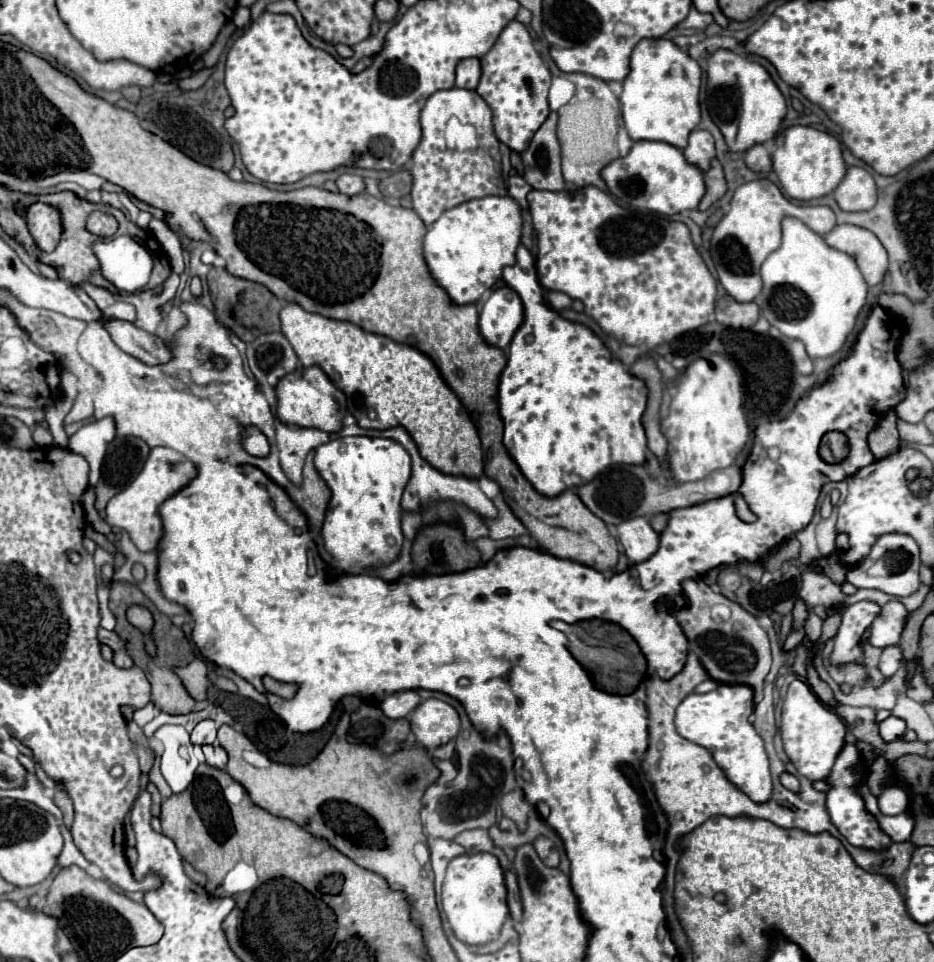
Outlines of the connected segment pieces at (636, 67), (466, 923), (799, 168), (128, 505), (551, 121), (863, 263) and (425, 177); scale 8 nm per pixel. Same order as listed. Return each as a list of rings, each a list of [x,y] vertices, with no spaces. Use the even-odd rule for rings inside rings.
[[[642,39],[632,51],[630,71],[622,85],[624,85],[624,89],[620,93],[622,119],[624,119],[624,127],[630,135],[630,139],[634,139],[634,141],[640,141],[640,139],[664,141],[664,143],[684,149],[688,143],[690,131],[696,129],[700,123],[700,103],[698,103],[700,65],[670,39]]]
[[[492,853],[460,855],[446,871],[442,887],[442,909],[454,935],[466,945],[484,945],[496,941],[508,915],[506,881],[498,859]]]
[[[796,125],[782,131],[774,139],[774,143],[776,143],[776,151],[772,153],[772,165],[784,191],[792,199],[810,201],[810,199],[830,195],[846,175],[846,163],[842,159],[840,141],[824,131]]]
[[[154,447],[150,451],[150,459],[146,459],[136,481],[132,481],[128,485],[128,491],[124,491],[108,501],[106,513],[110,511],[110,517],[106,515],[106,523],[126,531],[130,535],[132,543],[140,551],[156,551],[160,535],[162,535],[162,521],[158,517],[158,507],[168,497],[178,493],[184,485],[188,485],[194,479],[194,475],[196,475],[196,467],[184,455],[180,455],[178,451],[172,451],[168,447]]]
[[[552,111],[532,137],[530,145],[520,153],[520,159],[524,163],[524,179],[534,189],[564,191],[560,145],[556,139],[556,119],[558,115]]]
[[[836,225],[830,233],[824,235],[824,241],[830,247],[848,253],[856,261],[870,287],[878,285],[884,279],[888,271],[888,255],[872,231],[856,225]]]
[[[446,89],[428,97],[422,113],[422,141],[412,155],[412,207],[426,225],[432,225],[446,209],[468,199],[506,195],[500,167],[500,142],[495,136],[488,103],[470,89]]]

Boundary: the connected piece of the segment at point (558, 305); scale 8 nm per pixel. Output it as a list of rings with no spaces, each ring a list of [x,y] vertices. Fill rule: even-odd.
[[[550,291],[548,301],[550,301],[554,311],[562,311],[562,309],[568,309],[572,305],[572,299],[568,295],[564,295],[564,293],[558,293],[558,291]]]

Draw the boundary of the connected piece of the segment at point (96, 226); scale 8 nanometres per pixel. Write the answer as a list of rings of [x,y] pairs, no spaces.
[[[94,211],[90,217],[88,217],[88,223],[86,223],[88,231],[94,233],[96,237],[112,237],[118,229],[118,221],[116,217],[108,215],[108,213],[102,213],[102,211]]]

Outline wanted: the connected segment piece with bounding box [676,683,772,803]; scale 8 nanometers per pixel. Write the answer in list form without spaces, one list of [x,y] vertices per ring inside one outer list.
[[[718,685],[710,693],[690,693],[676,709],[676,731],[706,749],[712,751],[714,761],[726,771],[728,779],[744,791],[752,801],[766,803],[772,793],[768,757],[764,751],[762,737],[754,731],[748,721],[754,709],[752,689],[744,685]]]

